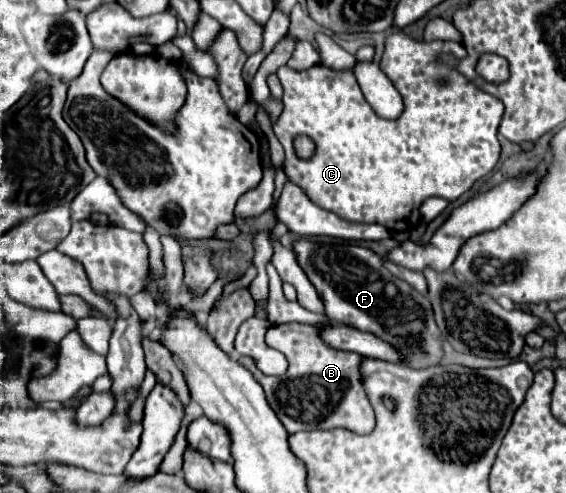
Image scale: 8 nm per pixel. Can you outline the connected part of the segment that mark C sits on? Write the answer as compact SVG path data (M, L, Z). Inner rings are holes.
M393 32L387 36L385 40L385 52L383 52L383 58L381 58L381 68L385 68L385 74L387 78L395 84L395 88L401 92L403 96L403 102L405 102L405 110L403 114L397 118L397 120L385 120L385 118L379 118L373 108L369 106L367 101L353 76L353 72L349 70L333 70L333 68L327 68L323 64L315 64L313 68L309 70L293 70L289 66L283 66L281 70L277 70L277 76L281 80L281 86L283 86L283 112L281 116L277 118L277 122L273 124L273 132L275 136L279 138L279 142L283 144L285 148L285 160L283 160L283 170L285 174L289 176L289 180L293 180L299 188L305 190L305 194L309 196L309 200L313 200L313 204L337 214L339 218L347 220L347 222L361 222L361 224L367 224L367 222L373 222L373 224L383 224L387 226L391 232L401 232L401 230L409 230L417 224L419 220L419 206L425 198L429 196L443 196L447 200L455 200L459 198L465 190L469 190L477 178L485 176L487 172L491 172L499 160L499 152L501 152L501 144L497 140L497 128L501 124L501 118L503 118L503 104L493 98L491 94L485 94L481 90L477 90L475 84L471 84L467 78L463 78L459 72L451 70L451 68L445 68L443 64L437 62L437 54L439 52L451 52L453 56L457 58L463 58L465 56L465 48L461 42L451 42L451 40L433 40L433 42L425 42L425 40L415 40L413 36L405 34L405 32ZM297 136L309 136L313 142L315 142L315 154L311 158L301 158L297 156L297 150L295 150L295 138Z

